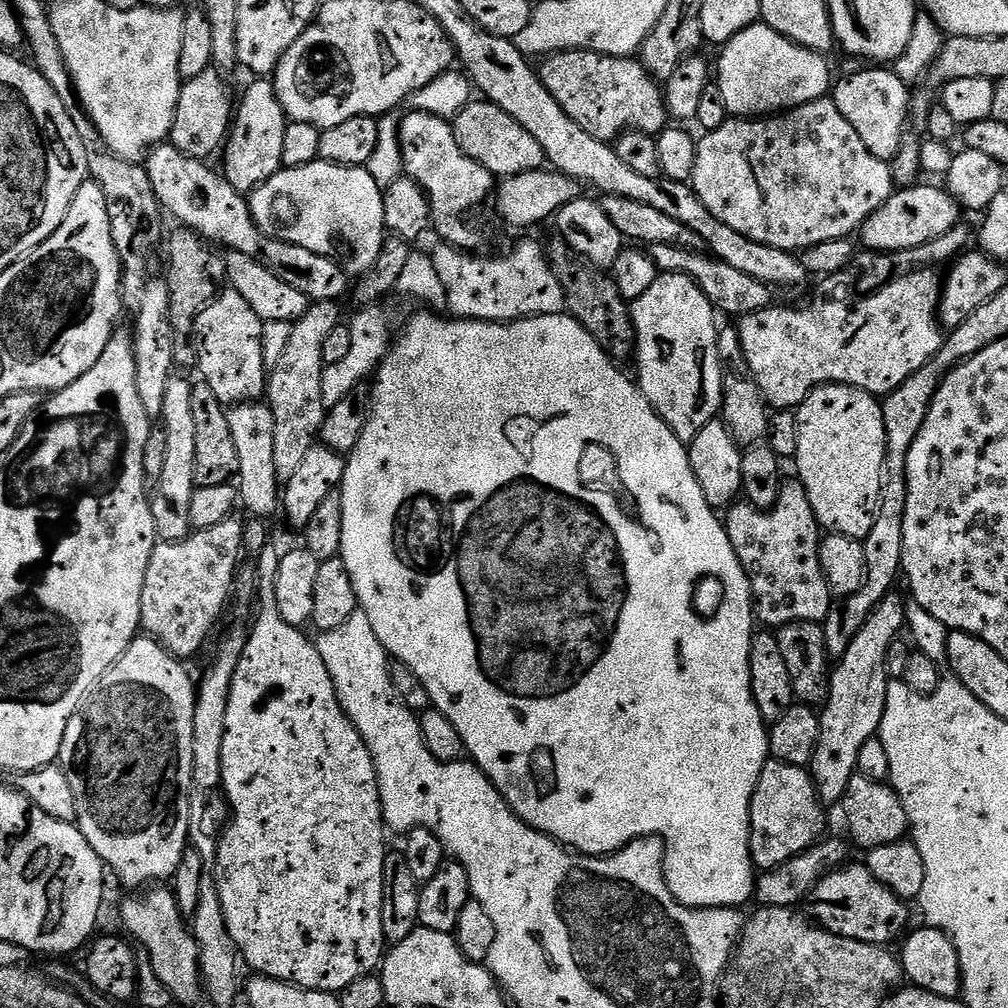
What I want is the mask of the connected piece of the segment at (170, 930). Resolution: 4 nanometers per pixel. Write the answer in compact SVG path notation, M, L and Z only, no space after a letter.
M152 886L135 894L128 894L120 904L120 920L124 923L123 931L146 954L150 954L150 966L154 966L158 982L162 982L162 986L171 994L177 1005L196 1004L200 996L202 1000L205 991L204 980L200 977L198 942L192 936L192 929L186 923L186 917L180 912L176 894L171 887Z

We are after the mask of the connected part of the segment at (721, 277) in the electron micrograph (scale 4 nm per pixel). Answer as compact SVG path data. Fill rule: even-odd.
M654 244L651 245L650 255L657 273L673 272L689 276L700 287L702 294L706 294L706 298L712 303L717 313L724 315L725 312L728 316L739 318L773 307L773 289L767 284L758 282L758 278L750 278L750 274L741 274L739 270L734 270L734 266L726 266L726 262L716 259L707 251Z

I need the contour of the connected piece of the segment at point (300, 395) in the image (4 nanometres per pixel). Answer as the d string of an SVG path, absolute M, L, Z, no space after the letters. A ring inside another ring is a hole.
M337 301L312 302L302 318L292 324L290 343L282 358L268 374L266 403L274 414L274 470L281 482L288 481L312 444L317 443L320 428L324 425L326 409L322 402L323 362L322 346L334 328L342 324L341 305Z

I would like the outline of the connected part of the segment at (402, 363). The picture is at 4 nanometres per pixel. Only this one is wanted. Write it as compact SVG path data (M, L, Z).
M416 310L416 311L420 311L420 312L416 312L416 313L414 313L414 314L413 314L413 316L412 316L412 317L410 317L410 318L409 318L409 320L408 320L408 325L406 325L406 326L405 326L405 328L404 328L404 336L400 336L400 335L397 335L397 336L396 336L396 337L395 337L395 340L394 340L394 343L393 343L393 344L392 344L392 345L391 345L391 347L389 347L389 350L388 350L388 354L387 354L387 356L385 356L385 357L384 357L384 361L382 361L382 363L381 363L381 364L380 364L380 367L379 367L379 368L377 368L377 369L376 369L376 371L375 371L375 373L374 373L374 379L373 379L373 380L372 380L372 381L371 381L371 384L370 384L370 407L369 407L369 410L368 410L368 421L367 421L367 422L366 422L366 430L362 430L362 438L358 438L358 446L354 446L354 450L353 450L353 451L352 451L352 452L350 452L350 453L347 453L347 456L346 456L346 459L347 459L347 461L348 461L348 465L347 465L347 466L346 466L346 470L345 470L345 471L344 471L344 483L343 483L343 484L341 484L341 485L340 485L340 487L339 487L339 489L338 489L338 491L340 491L340 493L341 493L341 494L342 494L342 546L341 546L341 547L340 547L340 555L339 555L339 559L341 559L341 560L343 560L343 561L344 561L344 565L345 565L345 566L346 566L346 570L347 570L347 571L348 571L348 573L349 573L349 574L350 574L350 582L354 582L354 594L355 594L355 595L356 595L356 603L357 603L357 605L358 605L358 608L359 608L359 611L362 611L362 612L364 612L364 613L365 613L365 614L366 614L366 618L370 618L370 626L374 626L374 634L378 634L378 642L382 642L382 646L383 646L383 647L384 647L384 649L385 649L385 650L387 650L387 652L388 652L388 655L389 655L389 657L391 657L391 659L392 659L392 660L400 660L400 661L402 661L402 663L404 663L404 664L405 664L405 665L406 665L406 666L410 666L410 670L414 670L414 674L418 674L418 682L422 682L422 686L426 686L426 694L430 694L430 698L431 698L431 699L432 699L432 703L431 703L431 707L433 707L433 708L436 708L436 709L438 709L438 711L440 711L440 712L441 712L441 713L442 713L442 714L446 714L446 718L450 718L450 722L454 722L454 727L455 727L455 728L457 728L457 729L458 729L458 734L462 734L462 742L463 742L463 743L464 743L464 750L465 750L465 753L467 753L467 755L468 755L468 756L469 756L469 757L470 757L470 760L471 760L471 763L473 763L473 764L475 764L475 765L476 765L476 767L477 767L477 768L479 768L479 769L480 769L480 771L481 771L481 772L485 772L485 774L486 774L486 775L487 775L487 776L488 776L488 780L489 780L489 781L490 781L490 783L492 783L492 784L493 784L493 785L494 785L494 786L495 786L495 787L496 787L496 788L497 788L497 790L499 790L499 792L500 792L500 793L501 793L501 794L502 794L502 798L503 798L503 799L504 799L504 800L505 800L505 802L507 802L507 804L508 804L508 805L510 805L510 807L512 807L512 813L513 813L513 814L515 814L515 815L516 815L516 817L518 817L518 818L519 818L519 819L520 819L520 820L521 820L521 821L522 821L522 822L526 822L526 823L527 823L527 824L529 824L529 825L530 825L530 826L531 826L531 827L532 827L532 828L533 828L533 829L534 829L534 830L538 830L538 831L539 831L539 832L541 832L541 833L542 833L542 834L546 834L546 835L547 835L547 836L548 836L548 837L549 837L549 838L551 838L551 839L552 839L552 840L556 840L556 841L557 841L557 842L558 842L558 843L560 843L560 844L562 844L562 845L564 845L564 847L565 847L565 848L567 848L567 849L569 849L569 850L571 850L571 851L572 851L572 852L573 852L573 853L576 853L576 854L579 854L579 855L581 855L581 856L611 856L611 855L612 855L612 853L613 853L613 852L617 852L617 851L618 851L618 850L622 850L622 849L623 849L623 848L625 848L625 847L626 847L626 845L627 845L627 844L629 844L629 843L630 843L630 842L631 842L631 841L632 841L632 840L641 840L641 839L642 839L642 838L643 838L643 836L658 836L658 837L660 837L660 839L661 839L661 840L663 840L663 842L664 842L664 877L665 877L665 878L666 878L666 882L667 882L667 883L668 883L668 889L669 889L669 890L670 890L670 894L674 894L674 898L675 898L675 899L676 899L676 900L677 900L677 901L678 901L678 902L682 902L682 903L683 903L683 904L684 904L684 905L685 905L685 906L686 906L686 907L687 907L687 908L740 908L740 907L741 907L741 906L744 906L744 903L746 903L746 902L747 902L747 900L749 900L749 901L751 901L751 900L752 900L752 899L753 899L753 896L754 896L754 893L755 893L755 891L756 891L756 878L757 878L757 875L758 875L758 872L757 872L757 869L756 869L756 868L755 868L755 867L754 867L754 865L753 865L753 863L752 863L752 855L751 855L751 854L750 854L750 802L751 802L751 801L752 801L752 795L753 795L753 794L754 794L754 790L755 790L755 789L756 789L756 783L757 783L757 782L758 782L758 778L759 778L759 777L760 777L760 775L761 775L761 774L762 774L762 770L763 770L763 769L764 769L764 763L765 763L765 762L767 762L767 760L768 760L768 759L770 759L770 753L769 753L769 750L768 750L768 728L767 728L767 727L766 727L766 725L765 725L765 723L764 723L764 719L763 719L763 718L762 718L762 714L758 714L758 706L757 706L757 705L756 705L756 703L755 703L755 702L754 702L754 698L753 698L753 697L752 697L752 691L751 691L751 690L750 690L750 642L751 642L751 641L752 641L752 637L753 637L753 635L754 635L754 627L753 627L753 628L752 628L752 624L753 624L753 625L754 625L754 613L753 613L753 610L752 610L752 591L751 591L751 590L750 590L750 582L749 582L749 580L748 580L748 579L747 579L747 578L746 578L746 574L745 574L745 573L744 573L744 568L743 568L743 567L742 567L742 566L741 566L741 564L740 564L740 563L739 563L739 562L738 562L738 554L734 554L734 550L733 550L733 549L732 549L732 547L731 547L731 546L730 546L730 538L729 538L729 537L728 537L728 535L727 535L727 534L726 534L726 530L725 530L725 529L724 529L724 520L723 520L723 519L721 519L721 517L719 517L719 518L718 518L718 517L716 517L716 516L719 516L719 515L718 515L718 512L717 512L717 509L714 509L714 508L712 508L712 507L711 507L711 506L710 506L710 502L706 502L706 497L704 497L704 496L703 496L703 495L702 495L702 490L701 490L701 489L700 489L700 487L698 487L698 478L694 478L694 470L690 470L690 462L689 462L689 461L688 461L688 450L687 450L687 447L686 447L686 444L685 444L685 441L682 441L682 440L680 440L680 439L678 439L678 437L676 437L676 435L675 435L675 434L674 434L674 430L670 430L670 426L666 426L666 422L662 422L662 418L661 418L661 417L660 417L660 416L659 416L659 414L658 414L658 413L656 413L656 411L655 411L655 410L654 410L654 406L650 406L650 402L646 402L646 398L645 398L645 397L644 397L644 396L643 396L643 394L641 394L641 393L640 393L640 386L639 386L639 383L637 383L637 381L636 381L636 380L635 380L635 379L633 379L633 377L632 377L632 376L631 376L631 375L628 375L628 376L629 376L629 377L628 377L628 376L623 376L623 374L622 374L622 373L620 373L620 372L619 372L619 370L618 370L618 369L616 369L616 368L619 368L619 367L618 367L618 364L617 364L617 361L615 361L615 360L613 360L613 359L612 359L612 357L611 357L611 356L609 356L609 355L608 355L608 353L607 353L607 352L605 352L605 350L604 350L604 348L603 348L603 347L602 347L602 346L598 346L598 342L594 342L594 338L593 338L593 337L592 337L592 336L591 336L591 334L590 334L590 333L588 333L588 332L587 332L587 331L586 331L586 330L585 330L585 328L583 328L583 326L581 326L581 325L580 325L580 324L579 324L579 322L577 322L577 321L576 321L576 320L575 320L575 319L574 319L574 317L573 317L573 316L570 316L570 315L567 315L567 314L561 314L561 315L558 315L558 316L527 316L527 318L525 318L525 320L513 320L513 321L511 321L511 322L509 322L509 323L506 323L506 324L495 324L495 323L494 323L494 322L486 322L486 321L485 321L485 320L458 320L458 319L455 319L455 318L449 318L449 317L448 317L448 316L447 316L447 315L444 315L444 314L437 314L437 313L436 313L436 312L435 312L435 311L432 311L432 310Z

